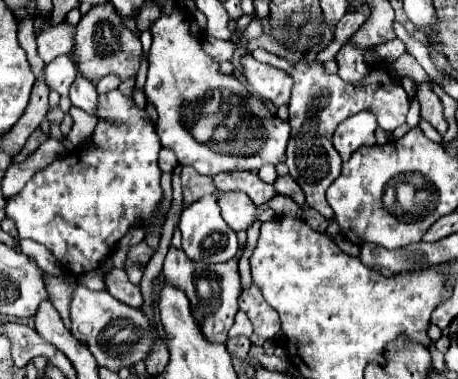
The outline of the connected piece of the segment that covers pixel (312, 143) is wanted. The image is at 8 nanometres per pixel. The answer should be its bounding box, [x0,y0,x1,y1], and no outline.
[251,48,409,236]

